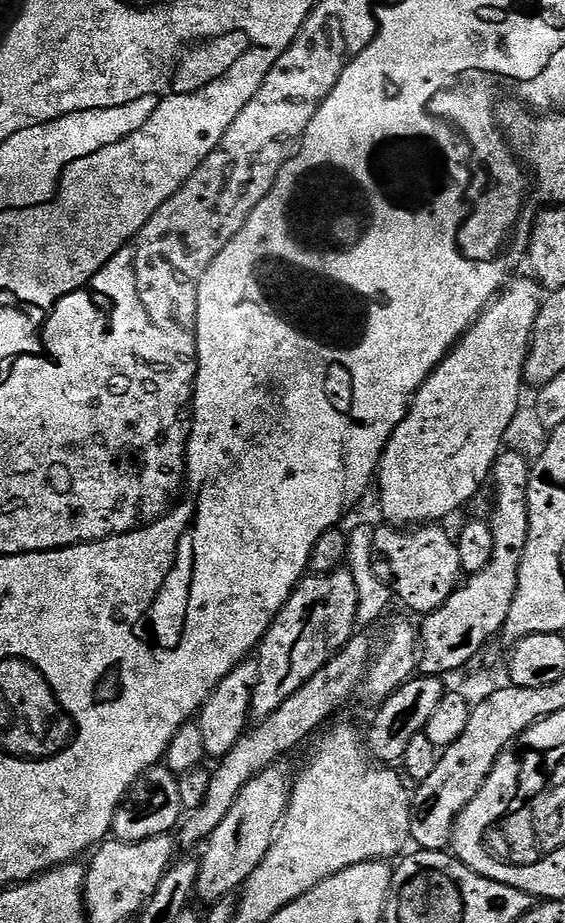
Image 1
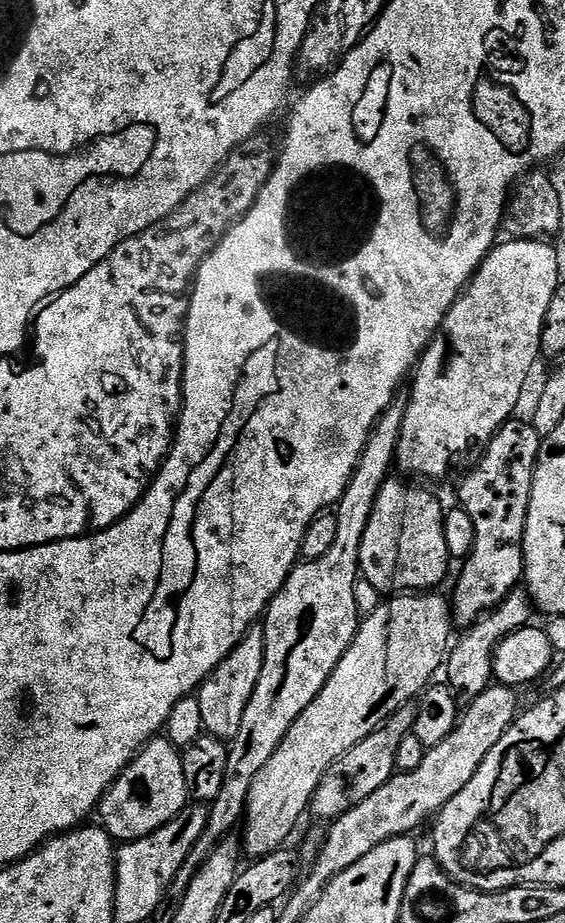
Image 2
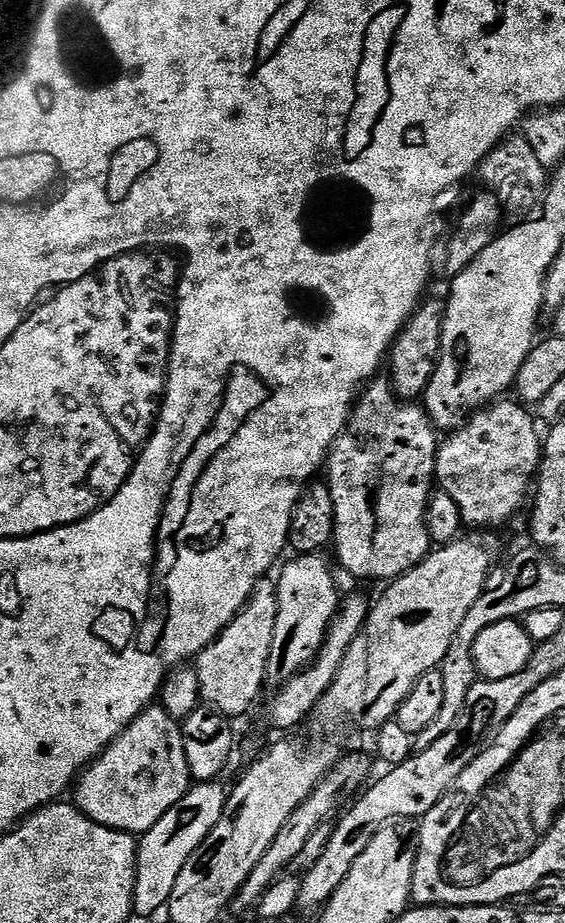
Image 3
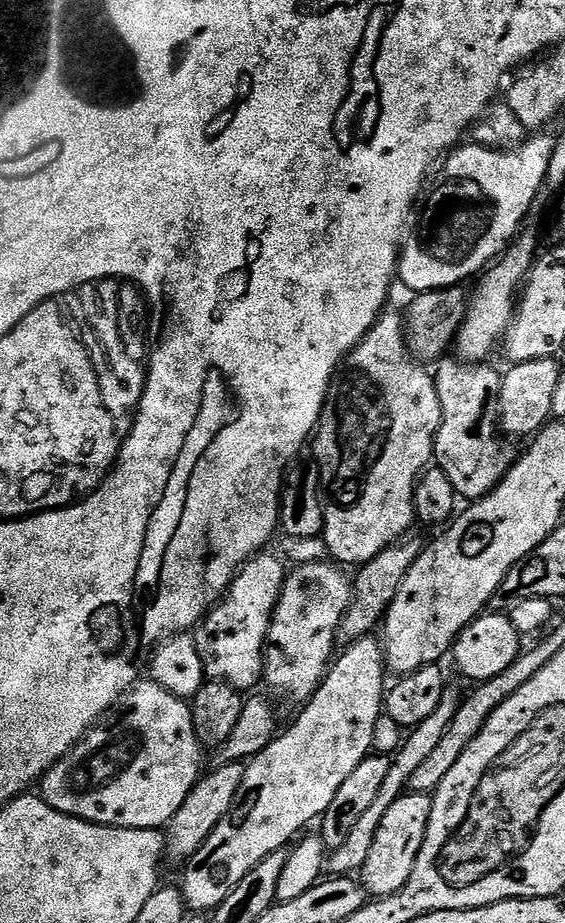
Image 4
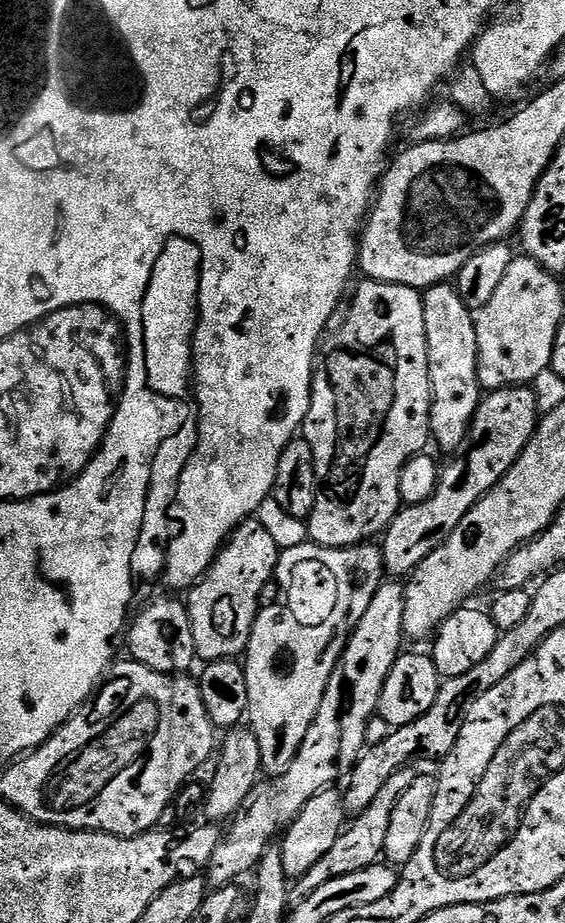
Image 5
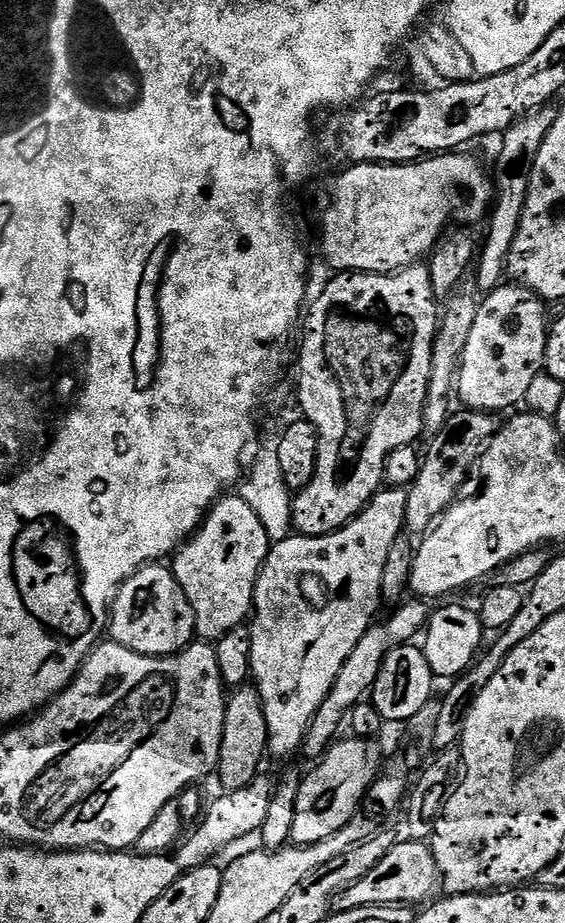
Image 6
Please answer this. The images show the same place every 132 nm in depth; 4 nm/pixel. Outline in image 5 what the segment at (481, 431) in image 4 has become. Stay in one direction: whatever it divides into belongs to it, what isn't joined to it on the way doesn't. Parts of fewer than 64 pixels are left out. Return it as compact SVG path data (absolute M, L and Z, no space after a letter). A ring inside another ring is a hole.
M455 283L435 284L433 288L423 289L424 317L426 318L426 358L430 366L432 379L432 413L430 414L431 439L448 454L455 453L467 441L468 427L472 425L474 414L482 399L480 379L478 379L478 334L476 333L476 317L473 309L466 306L460 297L460 290Z

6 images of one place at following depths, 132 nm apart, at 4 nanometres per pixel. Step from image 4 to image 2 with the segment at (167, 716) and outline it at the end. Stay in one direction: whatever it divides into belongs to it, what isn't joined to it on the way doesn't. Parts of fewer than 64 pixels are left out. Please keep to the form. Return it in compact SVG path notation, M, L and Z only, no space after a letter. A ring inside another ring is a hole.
M153 738L141 748L133 760L124 767L122 775L108 788L108 793L100 800L98 809L99 823L105 832L116 842L127 842L146 838L154 834L166 822L170 822L189 803L190 797L186 790L186 774L181 749L176 748L167 738Z

